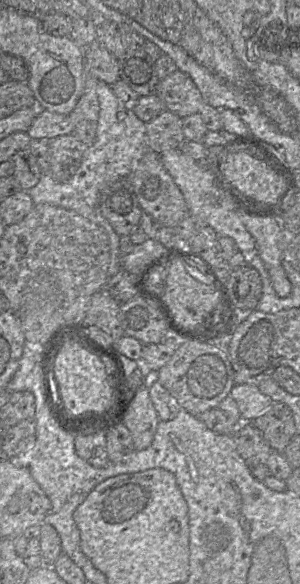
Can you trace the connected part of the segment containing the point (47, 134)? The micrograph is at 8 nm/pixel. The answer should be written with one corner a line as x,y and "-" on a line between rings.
38,110
26,133
31,139
51,140
59,136
71,135
72,122
68,115

